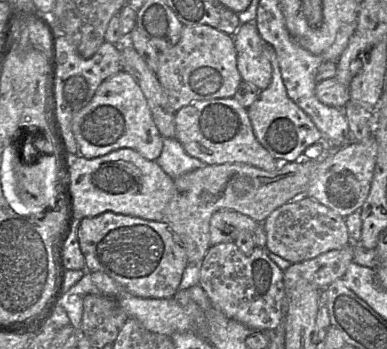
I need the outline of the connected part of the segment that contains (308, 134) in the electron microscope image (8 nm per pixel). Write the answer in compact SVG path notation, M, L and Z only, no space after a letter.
M264 42L264 50L272 65L270 85L262 90L258 98L247 108L252 129L259 143L278 161L294 162L302 159L310 145L323 141L323 135L311 118L287 94L276 51Z

